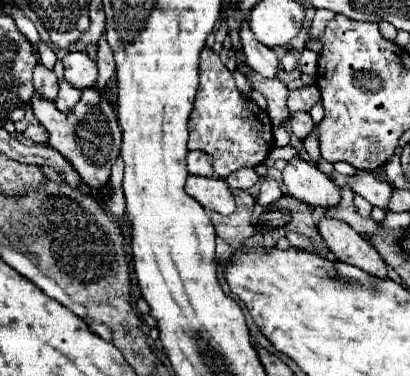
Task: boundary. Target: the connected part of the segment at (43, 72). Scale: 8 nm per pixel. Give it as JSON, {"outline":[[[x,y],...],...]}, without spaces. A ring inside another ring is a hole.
{"outline":[[[37,65],[35,71],[33,71],[33,83],[35,83],[35,89],[41,91],[49,101],[55,99],[57,91],[59,91],[59,85],[57,85],[57,77],[53,71],[49,71],[45,65]]]}

